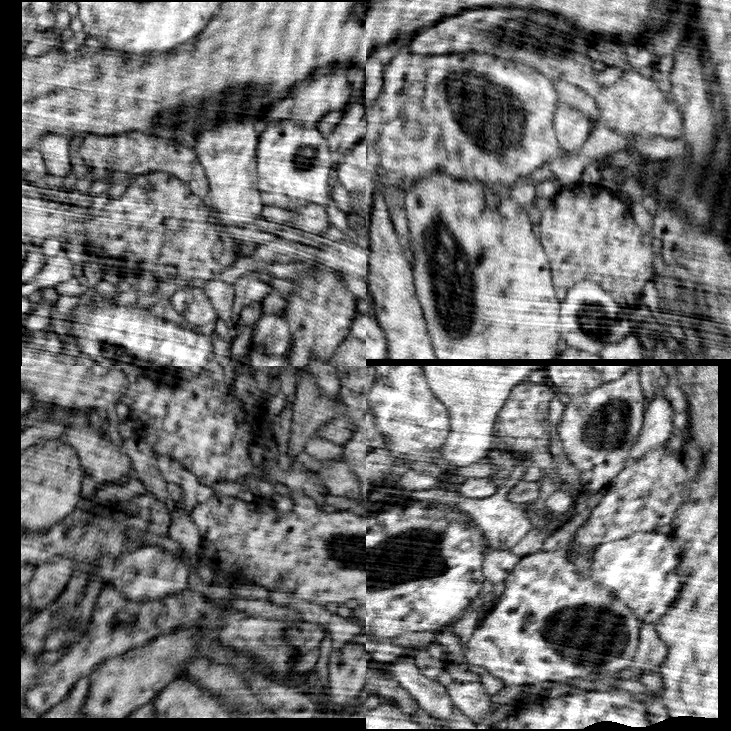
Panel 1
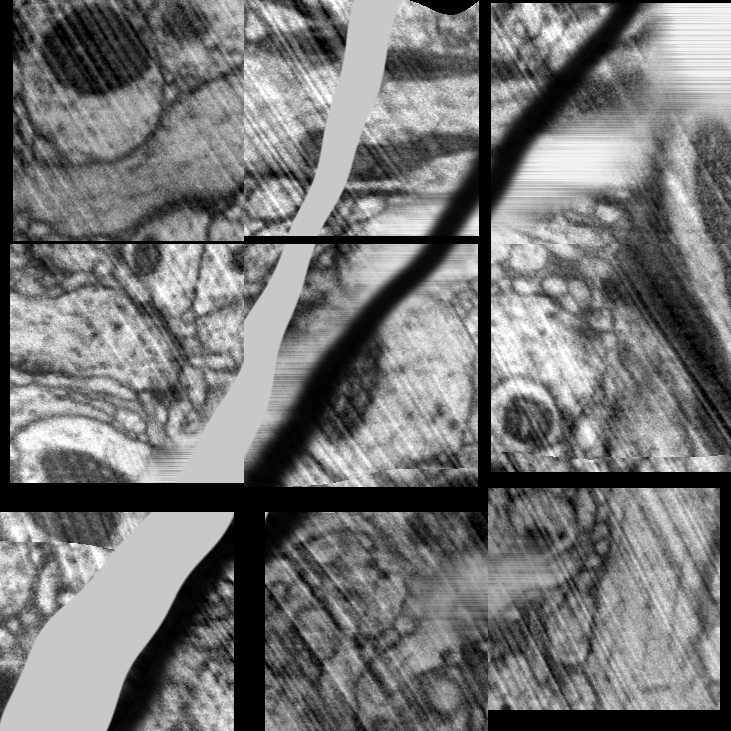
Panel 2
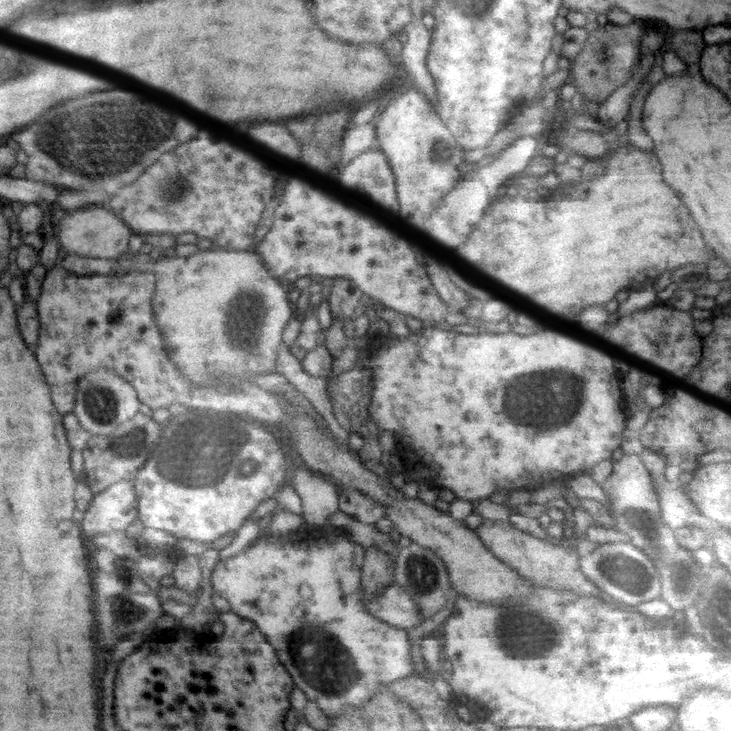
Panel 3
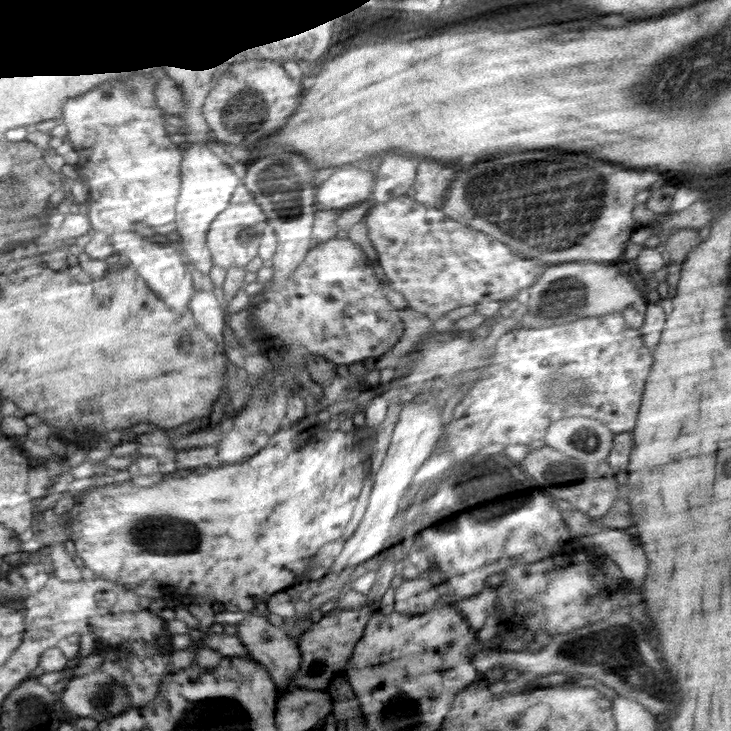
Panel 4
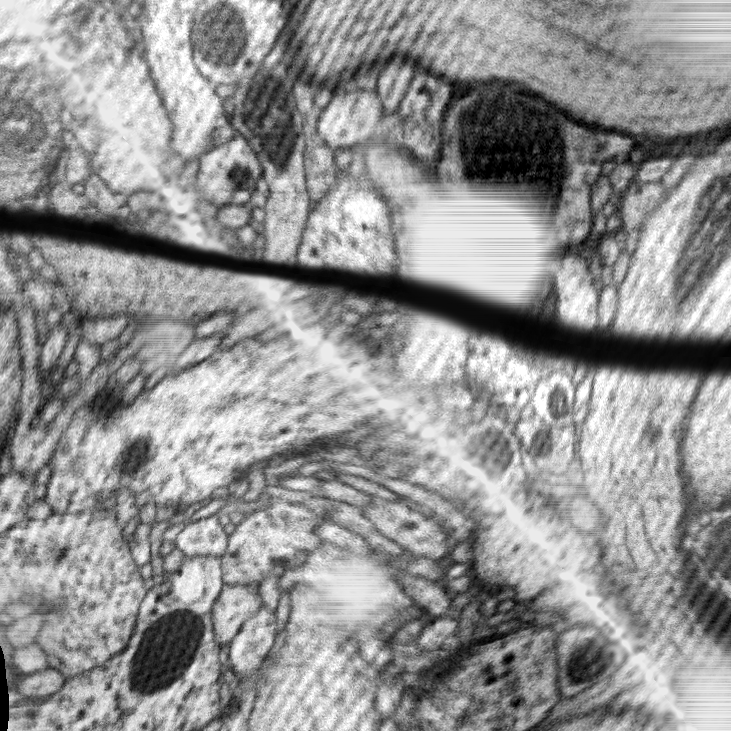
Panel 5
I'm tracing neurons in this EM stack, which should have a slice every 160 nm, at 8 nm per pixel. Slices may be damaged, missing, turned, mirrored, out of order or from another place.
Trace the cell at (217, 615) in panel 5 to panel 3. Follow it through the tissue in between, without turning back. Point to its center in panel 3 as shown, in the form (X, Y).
(392, 606)

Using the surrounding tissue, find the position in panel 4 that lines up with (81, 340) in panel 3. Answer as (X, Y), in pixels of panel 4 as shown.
(600, 373)

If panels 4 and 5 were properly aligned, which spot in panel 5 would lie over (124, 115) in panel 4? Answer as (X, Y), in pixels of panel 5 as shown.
(113, 28)

